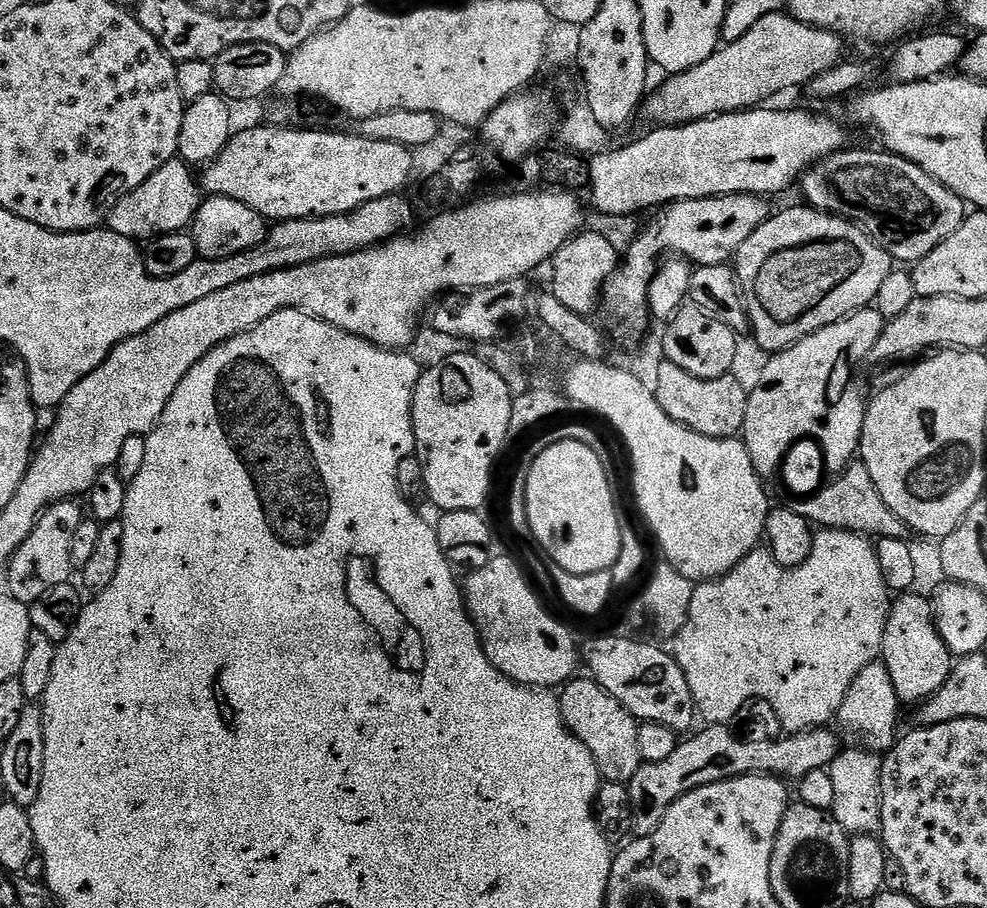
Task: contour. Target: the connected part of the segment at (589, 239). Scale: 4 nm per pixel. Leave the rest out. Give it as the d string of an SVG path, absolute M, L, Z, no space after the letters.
M581 231L567 240L550 261L552 268L551 295L562 302L570 310L574 310L585 318L591 317L592 311L598 308L598 301L602 296L602 289L609 276L616 273L622 259L621 253L600 232Z

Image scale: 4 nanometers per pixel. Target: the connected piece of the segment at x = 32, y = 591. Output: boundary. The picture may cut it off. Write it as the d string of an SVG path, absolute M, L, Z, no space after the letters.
M63 500L61 504L51 504L47 510L41 512L40 519L36 521L30 538L26 538L26 542L22 542L20 549L13 554L6 568L8 571L7 591L22 603L30 606L38 598L42 598L47 592L54 590L54 586L62 586L73 579L74 569L70 562L70 545L74 538L74 530L78 530L78 526L86 519L85 509L83 507L80 509L76 504L79 503L72 500Z

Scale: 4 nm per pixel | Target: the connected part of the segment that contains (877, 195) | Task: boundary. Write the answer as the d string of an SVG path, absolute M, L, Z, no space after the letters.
M845 150L836 152L833 156L827 156L820 163L812 165L807 172L804 173L799 181L798 188L804 191L807 207L815 208L817 212L828 212L832 216L840 216L844 220L849 220L851 224L856 224L864 231L867 236L871 236L876 244L888 252L893 261L900 262L905 260L908 266L915 265L916 261L926 258L926 254L930 254L930 250L934 250L934 246L938 246L942 242L946 242L946 238L950 238L950 234L954 234L954 230L958 230L958 226L964 221L966 215L966 205L959 196L954 195L949 188L939 184L934 177L926 174L926 170L922 170L918 165L911 164L910 161L904 159L903 156L893 156L887 150L879 150L880 152L852 152L853 150Z

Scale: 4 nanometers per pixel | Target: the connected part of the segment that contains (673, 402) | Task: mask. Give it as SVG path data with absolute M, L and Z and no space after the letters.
M664 358L656 368L656 401L674 422L706 438L731 440L744 431L749 393L749 389L743 388L734 377L735 375L729 374L722 378L694 378L694 374L686 374L686 370L674 366L674 362Z

